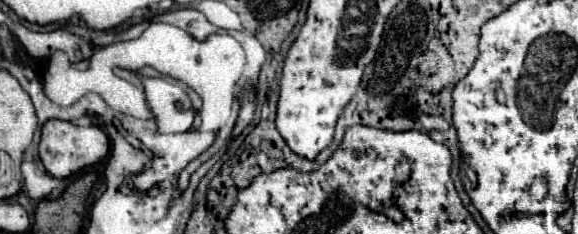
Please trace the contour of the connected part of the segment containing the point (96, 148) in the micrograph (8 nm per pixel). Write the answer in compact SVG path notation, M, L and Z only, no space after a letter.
M49 119L41 131L39 157L45 165L45 169L53 177L65 179L65 177L77 173L79 169L83 169L87 165L95 165L101 159L105 159L105 155L109 153L109 145L111 145L109 137L99 127L79 127L79 125L73 125L69 121Z

